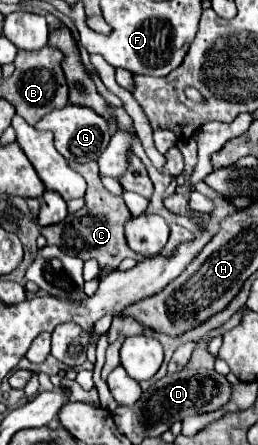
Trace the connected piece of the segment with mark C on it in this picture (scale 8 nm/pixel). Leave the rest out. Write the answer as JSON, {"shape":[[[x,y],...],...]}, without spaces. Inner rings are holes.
{"shape":[[[70,162],[70,168],[74,168],[80,176],[84,176],[84,180],[88,184],[86,206],[74,214],[68,214],[66,220],[62,220],[58,224],[40,228],[40,234],[48,240],[48,244],[62,248],[62,252],[66,252],[66,254],[78,256],[82,260],[96,258],[102,268],[116,270],[118,264],[128,256],[134,260],[142,260],[142,256],[134,254],[124,240],[124,224],[130,220],[130,210],[120,196],[114,196],[104,188],[100,176],[98,176],[98,164],[96,162],[86,162],[86,164]]]}

